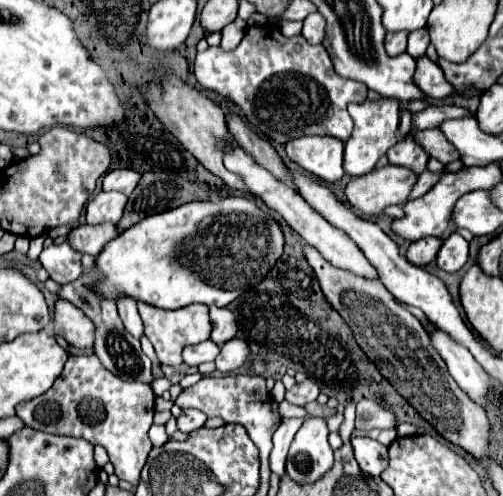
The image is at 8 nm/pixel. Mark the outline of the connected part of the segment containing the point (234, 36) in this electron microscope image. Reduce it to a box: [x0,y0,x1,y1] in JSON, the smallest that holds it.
[220,17,246,51]

